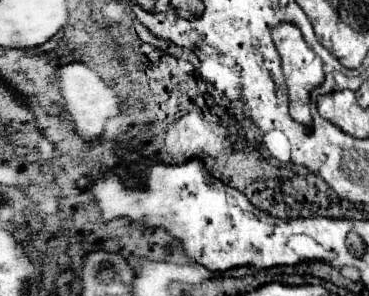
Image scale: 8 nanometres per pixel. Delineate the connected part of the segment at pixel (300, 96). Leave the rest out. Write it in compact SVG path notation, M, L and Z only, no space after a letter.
M280 23L270 33L272 33L274 45L280 53L282 67L284 67L284 77L286 77L286 85L288 85L288 97L290 97L290 115L294 121L298 121L302 125L310 125L312 123L312 115L310 115L310 107L308 107L310 91L324 81L324 69L322 69L324 63L314 53L314 49L310 49L310 45L306 45L306 41L296 25Z

